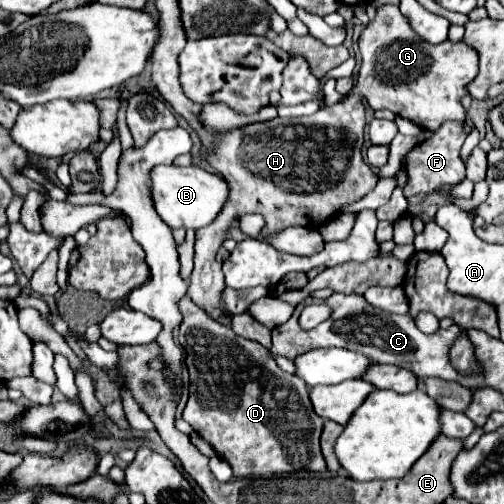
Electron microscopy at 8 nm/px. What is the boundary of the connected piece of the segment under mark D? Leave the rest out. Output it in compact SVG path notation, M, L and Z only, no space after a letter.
M188 295L178 301L178 307L184 313L178 341L186 351L190 373L190 397L182 419L214 447L220 459L226 459L234 477L250 479L272 473L326 471L320 453L324 421L312 409L306 383L284 373L266 347L238 337L228 325L210 319Z

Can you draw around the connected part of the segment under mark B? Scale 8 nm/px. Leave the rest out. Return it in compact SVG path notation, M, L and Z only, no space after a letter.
M156 165L150 171L150 189L154 209L170 229L200 229L210 225L216 219L228 195L228 187L222 177L208 173L206 169L200 169L196 165Z

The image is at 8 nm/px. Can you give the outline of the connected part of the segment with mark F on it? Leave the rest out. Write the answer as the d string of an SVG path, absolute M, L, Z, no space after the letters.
M446 121L440 129L432 133L430 139L416 145L408 153L408 183L406 183L406 197L418 195L418 193L434 193L440 185L458 185L466 179L466 167L460 159L460 149L466 139L464 123L460 121Z

